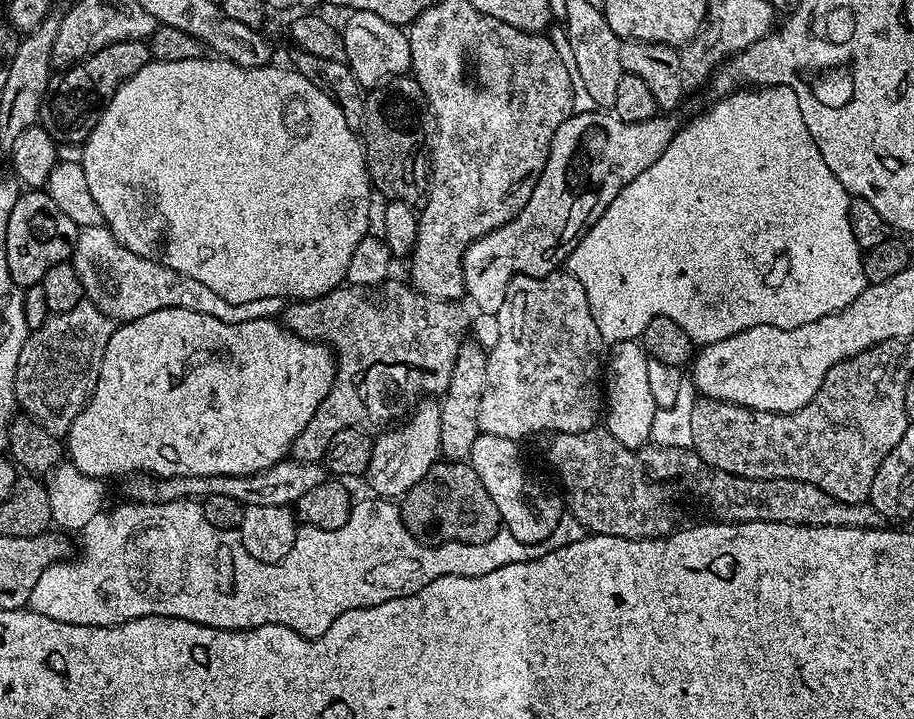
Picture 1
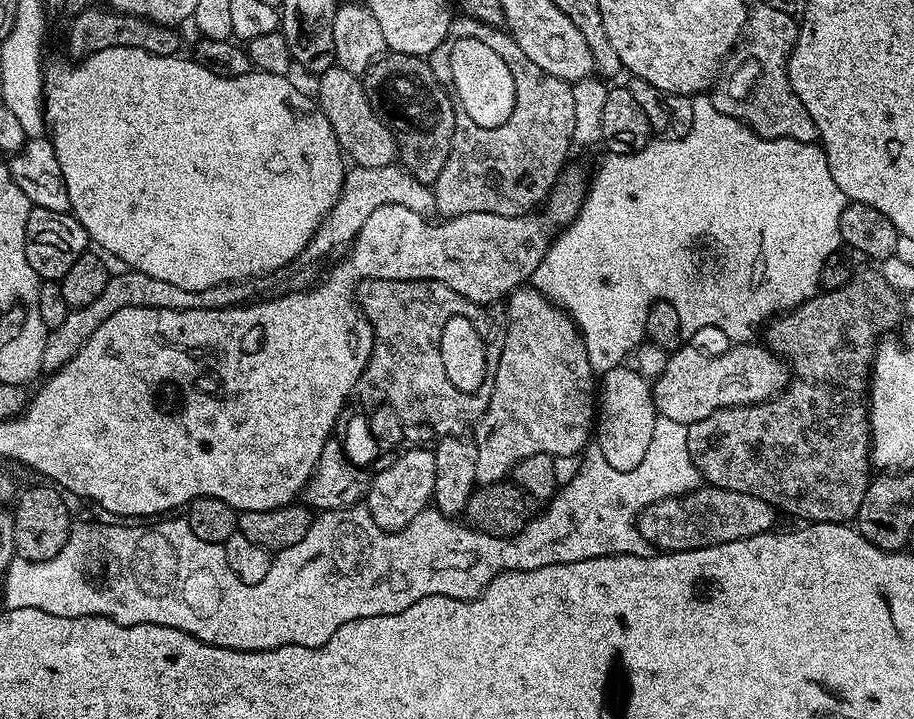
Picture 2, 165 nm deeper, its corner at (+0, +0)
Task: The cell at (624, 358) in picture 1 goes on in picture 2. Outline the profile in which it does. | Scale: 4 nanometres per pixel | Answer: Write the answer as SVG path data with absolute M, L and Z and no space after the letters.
M623 364L603 375L598 394L594 428L596 443L602 450L606 462L609 462L614 470L621 470L622 473L634 470L646 456L658 415L652 398L651 385L636 369Z

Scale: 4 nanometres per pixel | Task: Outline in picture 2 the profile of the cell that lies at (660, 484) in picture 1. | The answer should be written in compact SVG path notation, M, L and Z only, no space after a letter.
M701 486L684 496L665 498L644 508L635 521L642 538L646 538L653 549L689 552L773 531L776 516L777 509L770 502L754 498L752 494Z

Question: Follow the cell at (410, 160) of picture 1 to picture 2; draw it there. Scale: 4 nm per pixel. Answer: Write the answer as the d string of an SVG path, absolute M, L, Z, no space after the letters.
M388 52L362 76L370 106L396 139L398 160L423 184L435 185L446 158L450 158L456 119L448 91L434 78L434 70L422 56Z

